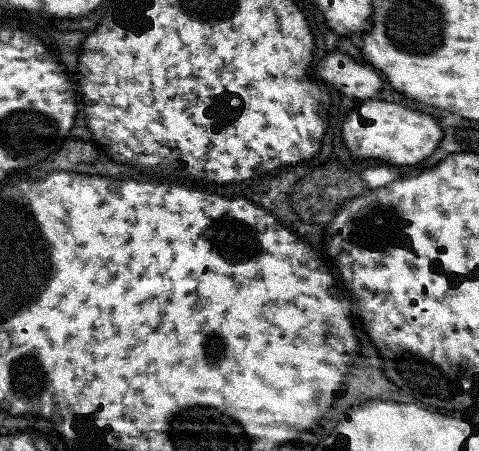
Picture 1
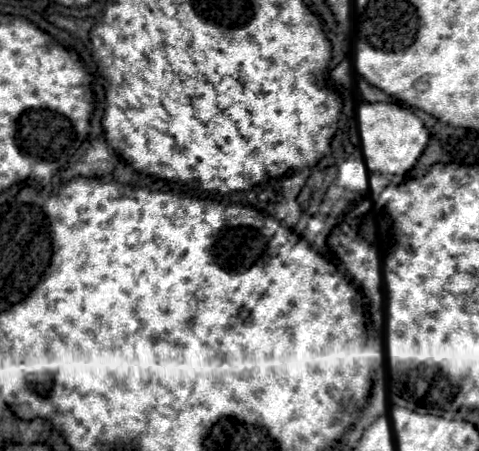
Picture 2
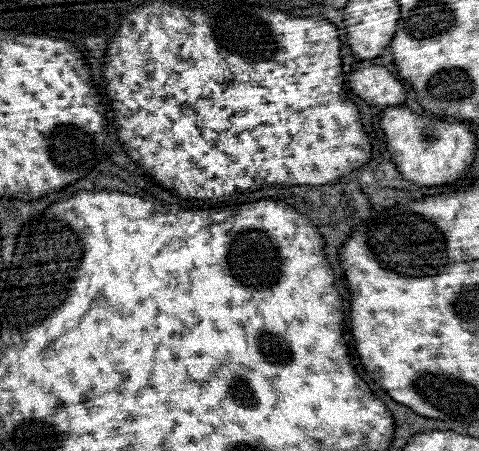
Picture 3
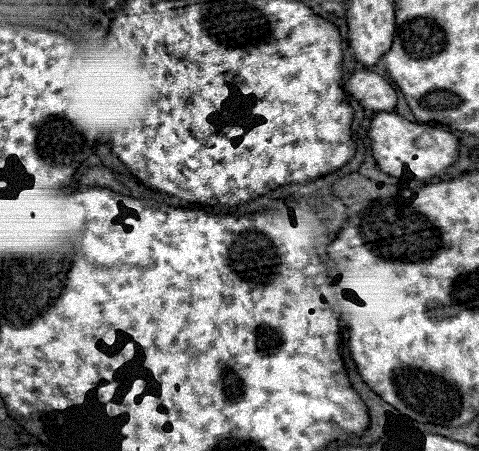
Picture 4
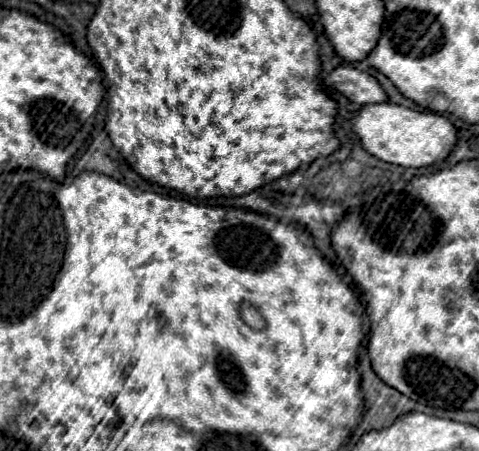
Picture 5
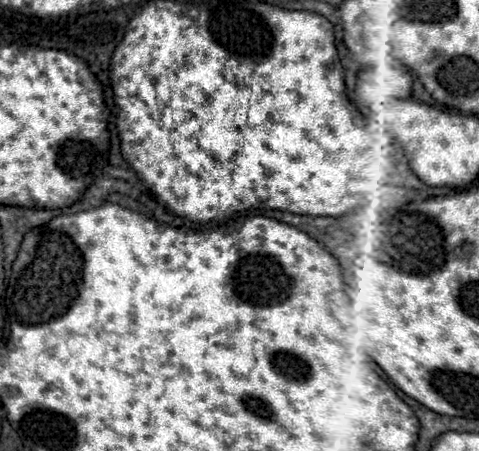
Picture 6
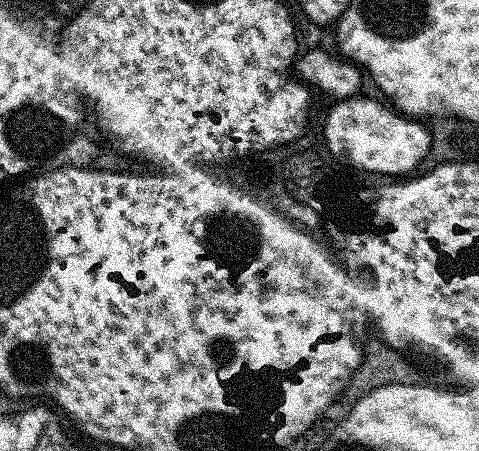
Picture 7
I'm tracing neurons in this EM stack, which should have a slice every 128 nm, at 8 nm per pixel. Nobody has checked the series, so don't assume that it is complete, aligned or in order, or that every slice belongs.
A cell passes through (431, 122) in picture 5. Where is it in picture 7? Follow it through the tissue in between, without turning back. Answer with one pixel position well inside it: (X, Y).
(363, 135)

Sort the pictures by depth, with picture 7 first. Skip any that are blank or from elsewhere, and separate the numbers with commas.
7, 1, 2, 5, 4, 3, 6

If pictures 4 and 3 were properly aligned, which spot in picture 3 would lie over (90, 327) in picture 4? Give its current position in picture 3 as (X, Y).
(83, 328)

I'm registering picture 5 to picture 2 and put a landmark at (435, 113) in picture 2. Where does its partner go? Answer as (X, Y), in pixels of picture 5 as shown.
(454, 111)

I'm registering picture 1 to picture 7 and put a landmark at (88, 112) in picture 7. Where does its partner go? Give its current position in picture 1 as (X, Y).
(78, 114)

